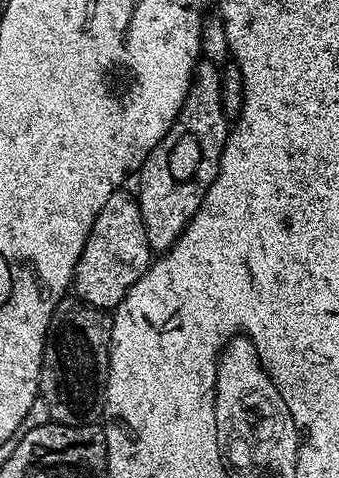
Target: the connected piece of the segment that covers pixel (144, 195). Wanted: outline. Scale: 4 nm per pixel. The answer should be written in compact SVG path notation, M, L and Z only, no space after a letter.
M201 57L195 63L195 74L192 84L193 90L181 112L175 119L171 130L161 140L150 156L142 162L136 179L138 178L138 191L136 200L141 208L142 222L145 224L146 243L154 252L169 250L172 243L178 237L174 232L176 218L170 218L168 208L162 208L166 204L165 199L172 193L172 184L168 182L169 174L178 179L188 180L196 175L196 169L200 162L212 164L204 166L206 174L217 174L218 158L222 154L222 146L230 131L230 122L224 114L220 94L218 92L220 80L216 72L215 64Z

